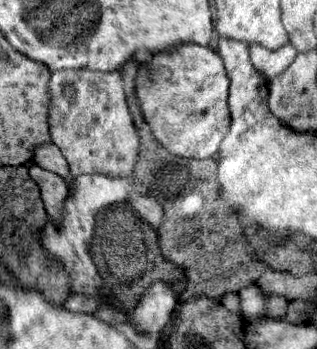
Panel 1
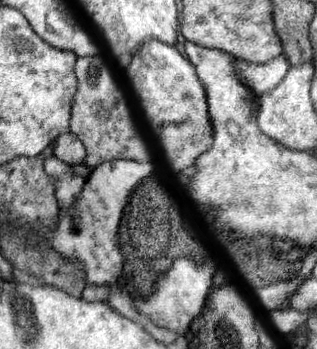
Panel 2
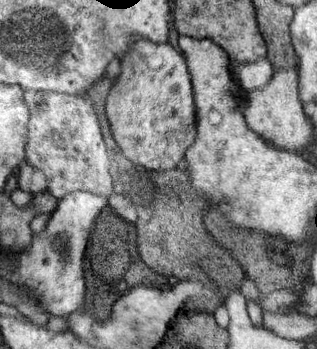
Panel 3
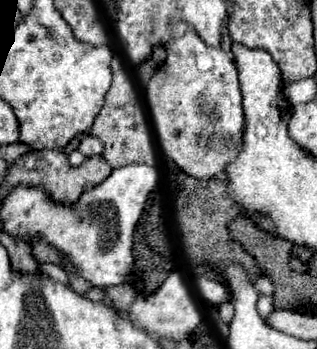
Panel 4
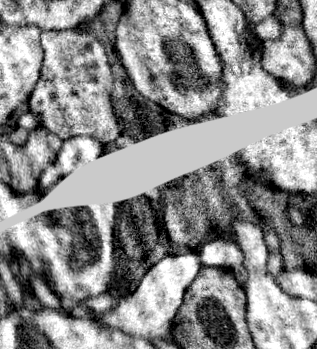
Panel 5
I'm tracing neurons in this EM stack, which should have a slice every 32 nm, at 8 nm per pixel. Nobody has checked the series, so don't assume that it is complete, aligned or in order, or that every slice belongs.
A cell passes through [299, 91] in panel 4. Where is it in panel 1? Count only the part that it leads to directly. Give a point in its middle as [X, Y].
[273, 64]

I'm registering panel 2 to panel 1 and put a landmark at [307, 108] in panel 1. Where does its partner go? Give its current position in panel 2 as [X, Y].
[300, 127]

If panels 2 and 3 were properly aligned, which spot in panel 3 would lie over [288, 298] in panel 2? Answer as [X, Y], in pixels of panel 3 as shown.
[294, 306]

